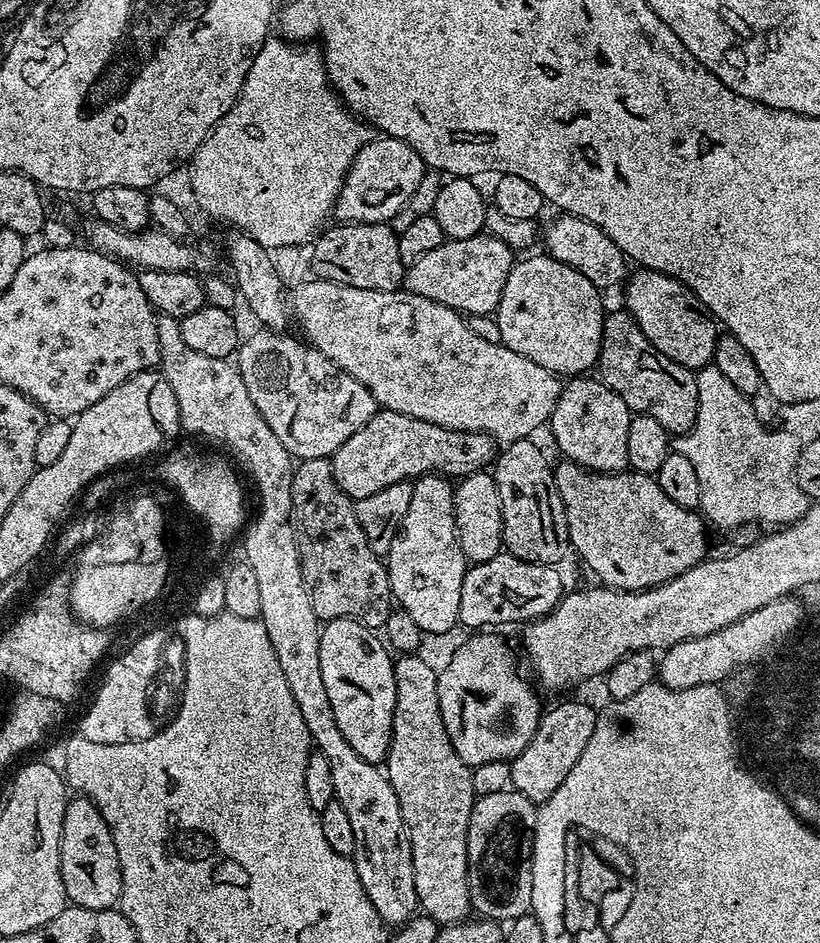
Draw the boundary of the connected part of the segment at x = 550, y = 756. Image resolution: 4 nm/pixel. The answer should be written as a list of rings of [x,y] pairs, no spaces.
[[[564,700],[561,704],[554,705],[552,712],[556,715],[556,736],[552,732],[538,730],[525,748],[510,761],[511,787],[537,806],[546,803],[554,790],[558,790],[558,786],[566,782],[566,774],[574,770],[578,758],[582,758],[582,750],[586,750],[586,742],[590,742],[594,734],[598,715],[595,707],[592,709],[580,700]]]

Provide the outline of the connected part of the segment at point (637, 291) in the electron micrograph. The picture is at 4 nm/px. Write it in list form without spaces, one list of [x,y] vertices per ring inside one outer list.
[[[640,268],[629,275],[622,291],[624,291],[623,307],[632,315],[634,322],[638,322],[640,333],[652,343],[656,352],[666,354],[666,358],[693,370],[707,368],[713,363],[718,339],[717,321],[704,307],[703,302],[681,280],[656,272],[653,268]]]

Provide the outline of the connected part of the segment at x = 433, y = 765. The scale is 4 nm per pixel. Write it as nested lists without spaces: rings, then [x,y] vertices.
[[[404,654],[395,661],[396,705],[392,723],[392,741],[388,747],[386,771],[394,794],[398,794],[398,806],[402,810],[404,825],[412,847],[414,862],[414,886],[416,899],[423,915],[435,920],[437,925],[447,926],[461,923],[469,915],[468,902],[468,827],[470,814],[478,797],[472,785],[472,768],[454,750],[450,734],[442,722],[437,669],[431,668],[420,654]]]

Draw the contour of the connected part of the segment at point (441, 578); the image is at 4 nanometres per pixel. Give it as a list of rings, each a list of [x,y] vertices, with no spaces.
[[[439,474],[421,476],[412,484],[414,494],[410,497],[410,510],[406,510],[406,518],[400,527],[400,533],[394,538],[386,557],[386,567],[392,595],[395,603],[414,622],[418,622],[421,632],[429,637],[440,636],[452,627],[460,624],[460,607],[462,606],[462,578],[466,571],[464,551],[460,549],[456,533],[456,515],[452,493],[454,484],[451,479]]]

